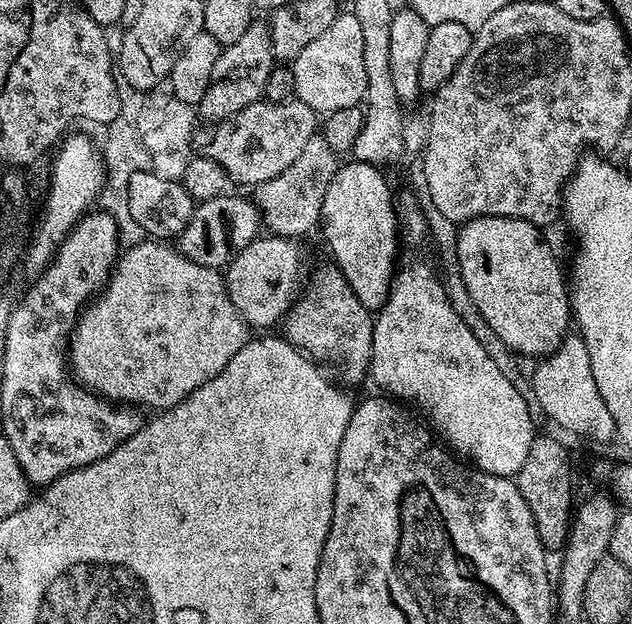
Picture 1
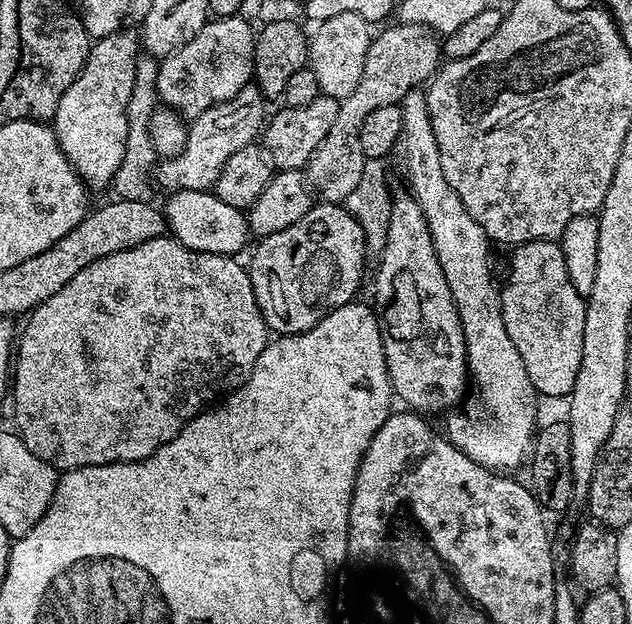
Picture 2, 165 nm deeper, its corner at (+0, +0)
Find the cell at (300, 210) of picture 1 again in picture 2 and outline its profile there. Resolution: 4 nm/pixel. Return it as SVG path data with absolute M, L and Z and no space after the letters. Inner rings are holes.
M401 22L391 24L384 26L389 28L373 35L372 44L366 50L366 66L362 66L362 79L359 80L358 87L354 94L340 101L334 126L330 126L330 134L322 138L318 150L308 159L307 179L318 193L319 199L329 204L344 202L361 181L365 159L360 131L362 122L366 122L366 114L378 110L378 106L399 104L404 95L420 86L420 83L423 85L431 81L441 67L442 44L436 32L422 25Z

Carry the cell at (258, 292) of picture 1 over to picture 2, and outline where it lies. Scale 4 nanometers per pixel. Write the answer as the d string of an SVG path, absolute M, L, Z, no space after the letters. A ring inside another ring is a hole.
M316 202L309 212L302 214L302 218L298 218L298 222L294 222L294 226L286 226L286 230L278 230L278 234L270 234L263 237L259 241L260 244L252 252L252 261L247 261L246 267L248 277L250 278L250 286L254 286L254 298L258 302L258 310L262 310L262 318L268 323L268 331L272 334L281 336L293 336L299 332L305 332L313 328L318 322L322 322L322 318L326 318L326 314L330 314L335 308L340 308L343 304L353 303L356 291L360 288L360 279L366 276L364 261L364 234L359 221L355 219L347 211L343 203L329 204L327 202Z

